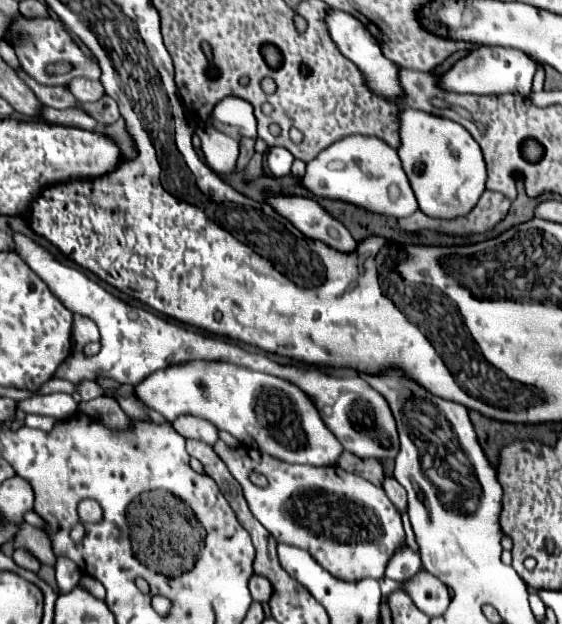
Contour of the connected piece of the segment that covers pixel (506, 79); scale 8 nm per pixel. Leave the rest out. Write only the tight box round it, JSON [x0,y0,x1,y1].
[441,47,535,97]

